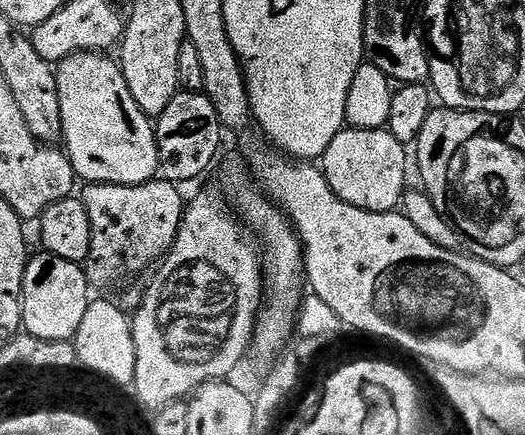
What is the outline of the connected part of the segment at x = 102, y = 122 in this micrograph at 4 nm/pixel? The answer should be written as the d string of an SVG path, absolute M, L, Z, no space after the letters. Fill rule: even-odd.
M76 52L56 65L63 148L73 164L78 181L119 186L146 184L158 175L160 169L157 129L151 117L139 110L139 102L131 98L131 90L127 86L127 78L123 78L120 63L109 58L99 52Z

